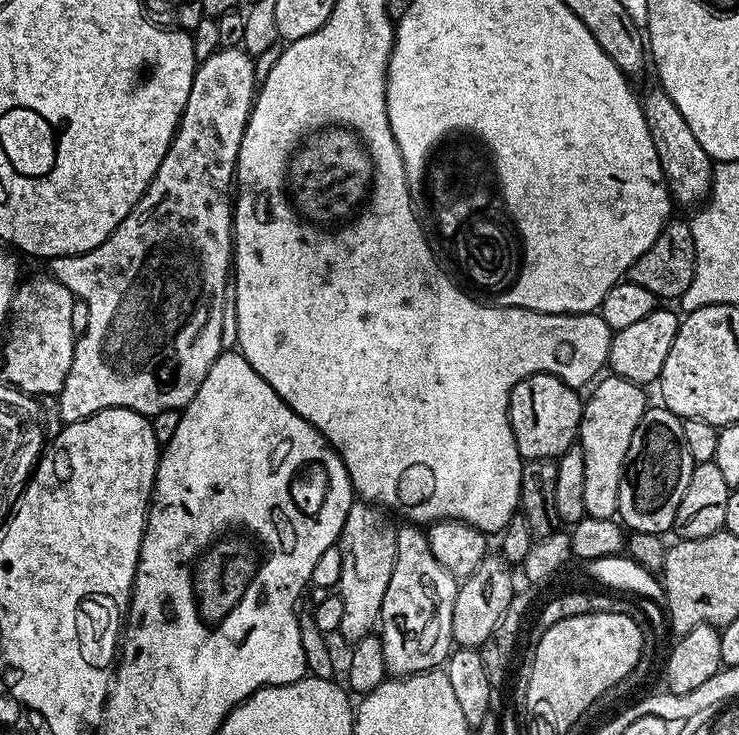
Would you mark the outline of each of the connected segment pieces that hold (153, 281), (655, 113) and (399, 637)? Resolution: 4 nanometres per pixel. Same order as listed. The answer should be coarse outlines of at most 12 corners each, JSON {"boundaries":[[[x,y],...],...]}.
{"boundaries":[[[197,63],[172,144],[94,250],[64,424],[182,410],[225,347],[228,201],[258,85]],[[670,94],[642,96],[669,196],[699,205],[712,157],[698,146]],[[397,527],[378,635],[393,677],[454,648],[457,577]]]}

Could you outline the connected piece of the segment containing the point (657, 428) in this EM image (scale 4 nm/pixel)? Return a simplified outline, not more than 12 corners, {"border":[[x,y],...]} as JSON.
{"border":[[648,407],[630,438],[618,516],[671,533],[692,466],[684,420]]}

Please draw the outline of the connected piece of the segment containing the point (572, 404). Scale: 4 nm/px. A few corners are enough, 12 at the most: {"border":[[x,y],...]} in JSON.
{"border":[[549,372],[514,385],[508,417],[521,460],[577,443],[584,400]]}

